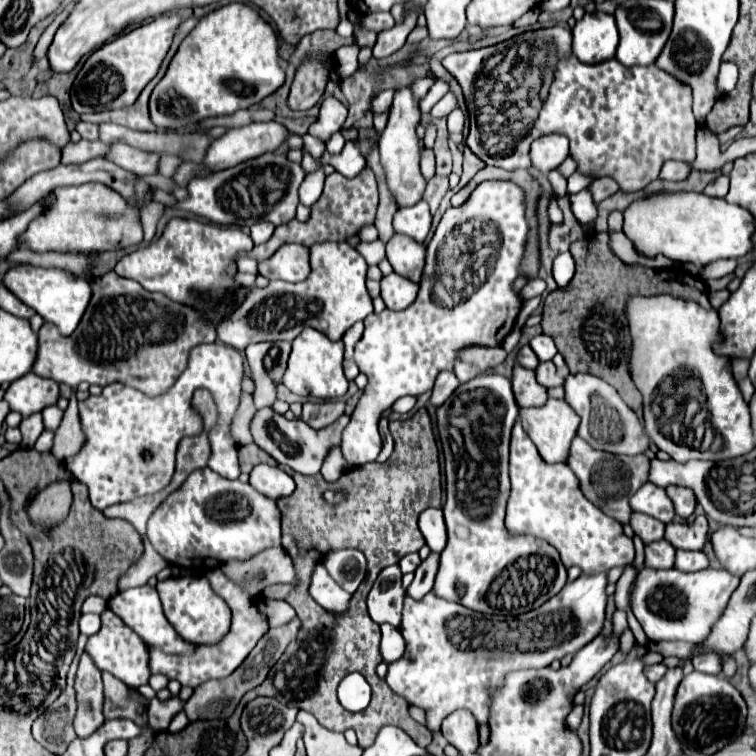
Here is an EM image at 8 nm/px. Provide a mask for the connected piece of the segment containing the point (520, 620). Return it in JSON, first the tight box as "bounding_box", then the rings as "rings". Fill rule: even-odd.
{"bounding_box":[386,572,608,732],"rings":[[[606,572],[582,574],[574,582],[568,582],[562,588],[562,592],[550,598],[544,606],[526,612],[522,616],[506,616],[506,618],[468,610],[458,602],[438,598],[434,592],[426,594],[424,600],[412,600],[410,596],[406,596],[404,620],[400,626],[400,632],[406,640],[406,654],[398,662],[390,664],[386,682],[396,694],[404,696],[412,706],[418,706],[426,712],[428,728],[432,732],[438,732],[442,726],[442,718],[446,718],[448,714],[452,714],[452,710],[458,708],[470,708],[478,724],[488,724],[494,692],[504,686],[508,672],[524,670],[524,668],[546,668],[554,660],[562,660],[566,654],[576,654],[580,648],[584,648],[600,634],[606,618],[606,604],[608,604],[606,584],[608,584]],[[540,614],[544,614],[544,624],[538,620]]]}

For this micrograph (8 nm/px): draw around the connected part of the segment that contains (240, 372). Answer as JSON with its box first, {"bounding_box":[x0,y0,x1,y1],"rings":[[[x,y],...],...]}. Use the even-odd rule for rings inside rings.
{"bounding_box":[66,342,246,510],"rings":[[[212,342],[200,344],[190,352],[186,370],[162,396],[146,396],[124,384],[106,386],[100,396],[90,396],[88,400],[78,402],[86,444],[80,454],[66,460],[66,468],[78,482],[88,486],[90,502],[98,510],[160,492],[172,480],[180,438],[202,430],[200,416],[192,410],[190,400],[196,388],[206,388],[218,406],[218,424],[208,432],[212,448],[208,468],[228,480],[236,480],[240,476],[240,444],[234,440],[230,426],[240,404],[244,376],[246,372],[240,352],[232,346]]]}

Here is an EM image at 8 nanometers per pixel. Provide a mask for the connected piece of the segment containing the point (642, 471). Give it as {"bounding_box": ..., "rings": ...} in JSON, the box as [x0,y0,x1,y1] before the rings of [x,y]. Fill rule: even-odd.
{"bounding_box":[568,436,650,524],"rings":[[[580,436],[574,438],[572,442],[572,450],[568,456],[568,466],[574,470],[574,474],[580,480],[580,490],[584,492],[584,496],[598,506],[600,510],[604,510],[604,514],[610,514],[612,518],[616,518],[620,524],[630,524],[630,516],[632,516],[632,508],[630,508],[630,496],[636,494],[636,490],[648,482],[648,466],[650,460],[640,454],[636,458],[628,458],[628,456],[616,456],[616,454],[608,454],[602,450],[592,448],[586,440],[582,440]]]}

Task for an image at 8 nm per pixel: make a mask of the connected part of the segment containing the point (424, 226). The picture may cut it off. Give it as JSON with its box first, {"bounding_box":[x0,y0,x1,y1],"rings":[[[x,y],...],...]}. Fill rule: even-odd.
{"bounding_box":[394,200,432,244],"rings":[[[424,200],[408,208],[398,208],[398,212],[394,214],[394,232],[410,236],[420,244],[426,240],[430,226],[432,226],[432,214]]]}

